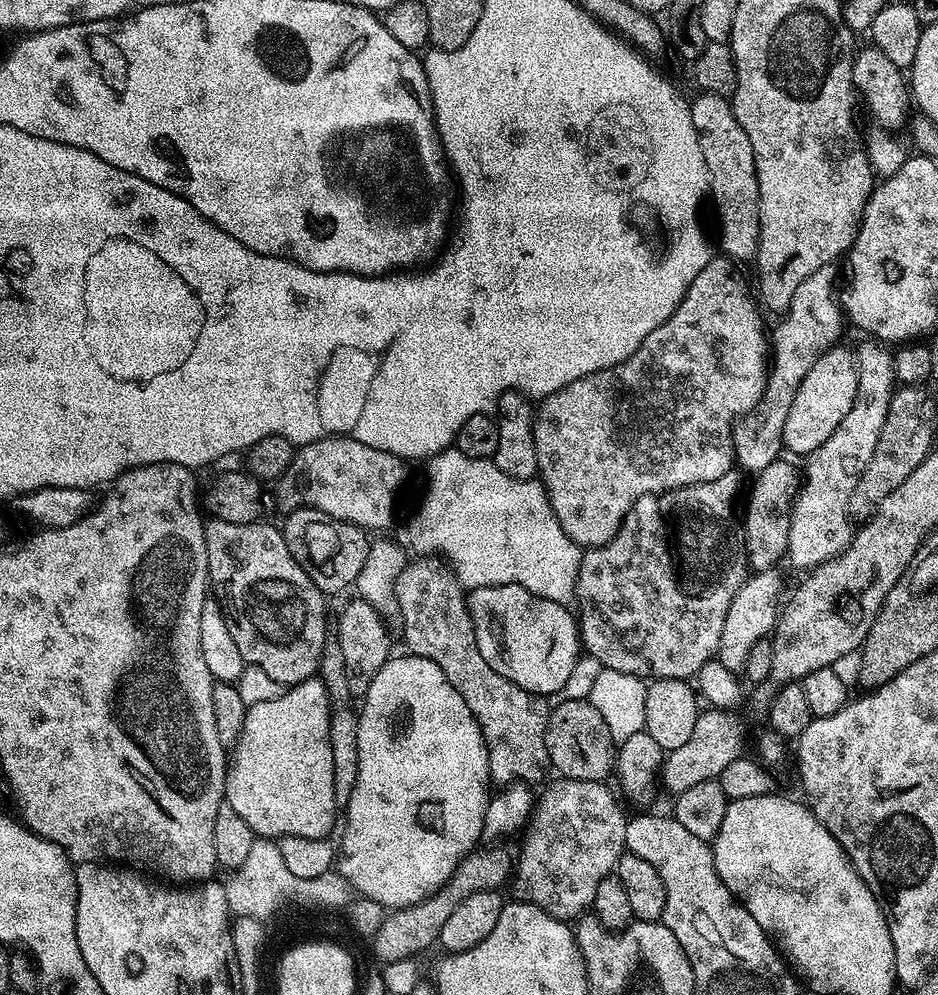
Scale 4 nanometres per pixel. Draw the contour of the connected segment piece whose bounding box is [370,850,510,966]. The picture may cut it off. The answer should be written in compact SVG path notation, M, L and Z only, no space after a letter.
M473 850L464 857L456 872L442 885L434 895L417 904L405 908L398 908L387 913L388 916L379 921L375 932L371 933L372 952L381 960L381 965L397 964L399 960L411 961L412 956L427 950L431 944L435 945L442 934L442 926L450 913L470 894L503 889L503 884L510 876L510 860L504 852L480 852Z

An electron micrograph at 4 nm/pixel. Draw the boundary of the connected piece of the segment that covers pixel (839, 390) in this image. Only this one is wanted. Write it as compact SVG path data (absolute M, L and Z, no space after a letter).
M833 346L822 353L818 362L806 370L806 378L798 386L798 394L794 394L794 403L790 405L790 414L786 414L784 427L784 447L790 453L797 452L801 458L811 456L834 430L838 430L838 422L850 414L850 406L854 406L854 398L858 390L858 374L856 373L856 357L851 351Z

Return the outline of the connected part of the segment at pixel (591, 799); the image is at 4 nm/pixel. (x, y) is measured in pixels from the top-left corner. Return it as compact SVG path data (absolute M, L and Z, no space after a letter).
M556 778L553 784L543 785L544 793L534 800L532 817L522 833L524 841L520 844L520 861L515 861L514 872L520 875L522 883L528 887L527 899L537 904L546 914L555 920L575 921L591 909L594 893L602 878L613 875L616 863L626 851L626 826L629 817L620 809L617 793L607 787L607 783L598 780L575 780L574 778Z

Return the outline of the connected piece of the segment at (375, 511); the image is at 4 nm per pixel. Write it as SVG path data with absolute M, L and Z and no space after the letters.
M328 436L318 442L301 444L293 451L290 466L286 466L286 470L274 484L276 504L284 514L299 507L316 508L330 514L330 518L357 524L365 530L388 528L396 516L396 499L400 496L400 487L408 480L408 468L409 465L402 457L386 450L374 450L352 436Z

